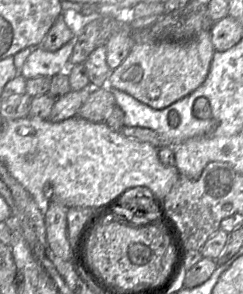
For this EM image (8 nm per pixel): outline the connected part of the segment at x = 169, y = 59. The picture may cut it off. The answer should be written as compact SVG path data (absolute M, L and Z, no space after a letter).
M204 30L194 38L183 41L147 42L142 40L141 34L132 31L132 48L125 60L110 72L107 87L124 91L153 109L163 109L189 95L205 81L215 53L210 31Z

